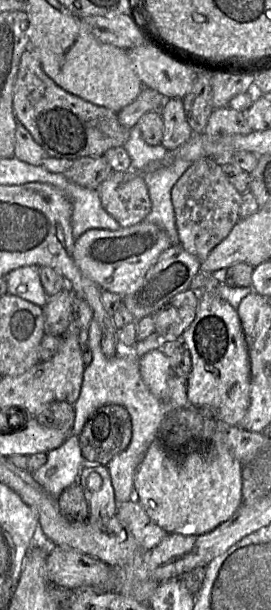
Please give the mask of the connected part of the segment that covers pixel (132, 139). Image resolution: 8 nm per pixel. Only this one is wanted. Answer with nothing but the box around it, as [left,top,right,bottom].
[123,125,168,174]

